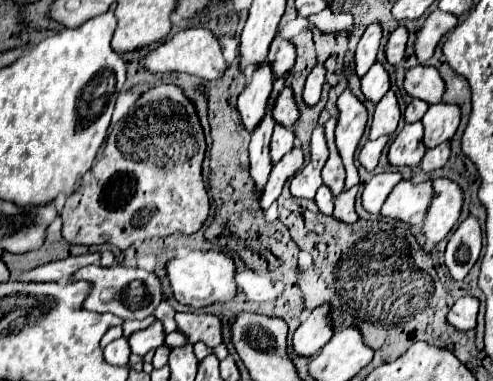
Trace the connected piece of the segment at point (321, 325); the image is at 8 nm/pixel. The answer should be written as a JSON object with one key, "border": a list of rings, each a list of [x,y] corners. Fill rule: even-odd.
{"border":[[[328,307],[312,311],[292,335],[292,349],[298,357],[314,357],[330,339],[332,327],[328,327]]]}

